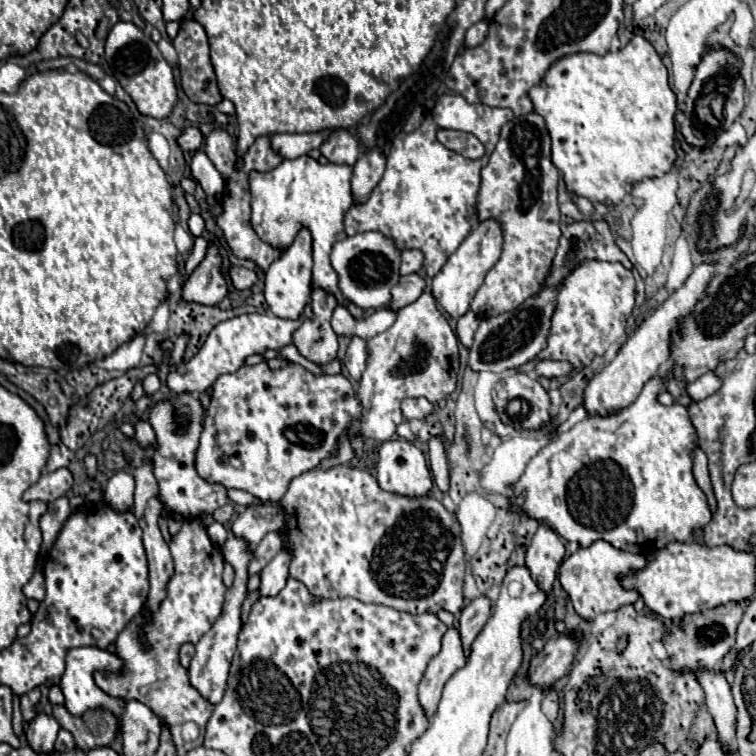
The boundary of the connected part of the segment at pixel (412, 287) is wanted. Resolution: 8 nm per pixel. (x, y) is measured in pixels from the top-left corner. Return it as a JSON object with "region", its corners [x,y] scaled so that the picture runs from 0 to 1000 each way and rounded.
{"region":[[[541,362],[541,365],[530,365],[530,370],[520,378],[517,386],[517,399],[512,407],[528,410],[544,399],[549,399],[554,394],[554,389],[562,384],[562,370],[554,362]]]}

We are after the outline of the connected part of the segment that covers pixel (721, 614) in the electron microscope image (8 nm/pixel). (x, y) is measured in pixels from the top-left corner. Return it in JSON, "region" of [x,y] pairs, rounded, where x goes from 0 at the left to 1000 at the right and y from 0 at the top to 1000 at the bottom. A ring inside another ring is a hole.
{"region":[[[964,796],[925,812],[911,812],[898,820],[890,820],[882,828],[877,854],[885,865],[885,884],[893,889],[927,889],[927,884],[946,884],[956,868],[964,862],[964,857],[972,849],[975,825],[983,815],[983,804],[975,796]]]}

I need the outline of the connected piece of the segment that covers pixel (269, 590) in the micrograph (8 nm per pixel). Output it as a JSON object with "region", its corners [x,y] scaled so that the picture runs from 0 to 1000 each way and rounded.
{"region":[[[382,728],[369,730],[348,754],[345,754],[345,772],[343,772],[343,786],[345,788],[366,788],[372,778],[380,772],[380,746],[385,741]]]}

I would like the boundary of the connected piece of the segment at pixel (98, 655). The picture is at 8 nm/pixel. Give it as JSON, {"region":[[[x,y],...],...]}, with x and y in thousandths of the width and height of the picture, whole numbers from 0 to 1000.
{"region":[[[94,857],[89,862],[89,886],[81,897],[81,913],[86,918],[86,937],[97,944],[97,947],[107,947],[112,939],[118,937],[142,937],[147,939],[152,947],[157,947],[165,937],[163,926],[147,923],[142,921],[126,902],[123,902],[123,889],[126,886],[139,886],[139,889],[157,889],[163,881],[163,873],[155,865],[147,865],[142,860],[134,857]]]}

